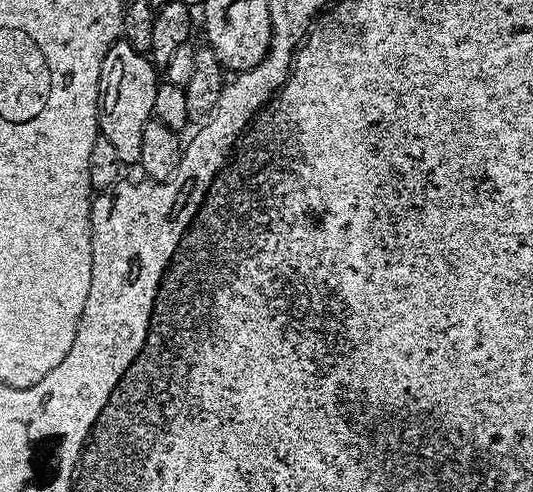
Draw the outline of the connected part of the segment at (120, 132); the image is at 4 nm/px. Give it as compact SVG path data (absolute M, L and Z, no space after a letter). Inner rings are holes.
M119 40L108 48L98 81L98 129L101 138L108 140L116 156L120 156L123 167L137 167L140 163L140 143L148 137L159 81L154 63L147 55L136 52L132 44Z

